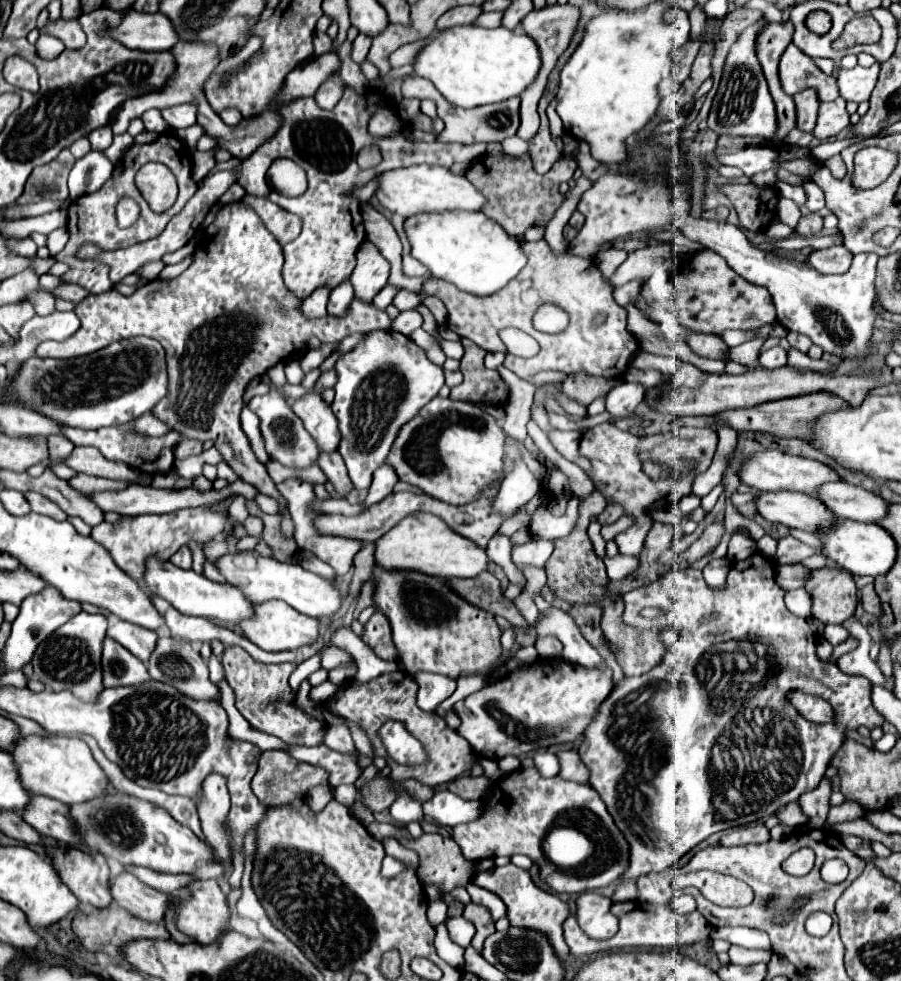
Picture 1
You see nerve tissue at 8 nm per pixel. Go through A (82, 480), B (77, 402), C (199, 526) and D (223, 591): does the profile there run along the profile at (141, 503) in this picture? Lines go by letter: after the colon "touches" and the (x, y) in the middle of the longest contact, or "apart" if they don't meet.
A: touches (107, 489)
B: apart
C: touches (177, 509)
D: apart

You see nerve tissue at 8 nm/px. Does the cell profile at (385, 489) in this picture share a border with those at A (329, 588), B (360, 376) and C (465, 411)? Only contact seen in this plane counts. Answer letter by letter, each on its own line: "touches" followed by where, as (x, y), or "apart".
A: apart
B: touches (372, 475)
C: touches (394, 470)

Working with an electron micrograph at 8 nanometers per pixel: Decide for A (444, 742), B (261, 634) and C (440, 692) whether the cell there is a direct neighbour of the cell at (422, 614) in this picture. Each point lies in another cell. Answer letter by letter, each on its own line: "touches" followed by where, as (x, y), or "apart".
A: touches (405, 672)
B: apart
C: touches (435, 673)

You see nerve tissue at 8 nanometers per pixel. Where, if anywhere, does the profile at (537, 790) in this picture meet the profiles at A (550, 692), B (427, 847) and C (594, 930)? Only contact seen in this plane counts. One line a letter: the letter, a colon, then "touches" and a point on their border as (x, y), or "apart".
A: touches (539, 748)
B: touches (460, 850)
C: touches (590, 890)

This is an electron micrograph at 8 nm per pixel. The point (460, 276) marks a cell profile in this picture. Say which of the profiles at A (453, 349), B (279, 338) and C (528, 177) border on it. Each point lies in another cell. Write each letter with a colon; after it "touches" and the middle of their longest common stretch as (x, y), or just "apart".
A: apart
B: apart
C: touches (501, 226)

